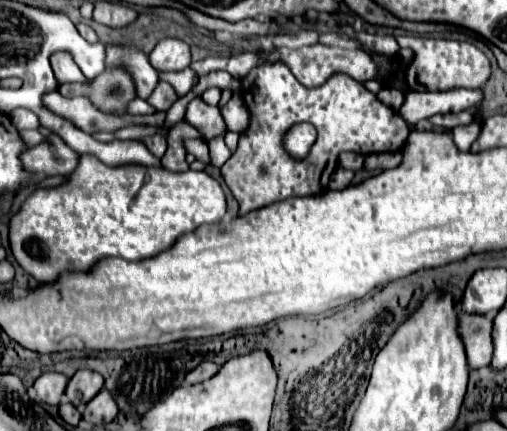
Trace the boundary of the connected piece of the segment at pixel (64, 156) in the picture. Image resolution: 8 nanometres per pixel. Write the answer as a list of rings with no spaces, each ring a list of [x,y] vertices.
[[[58,134],[48,136],[46,142],[40,142],[22,154],[22,166],[28,166],[34,174],[44,174],[44,178],[66,176],[76,168],[76,164],[78,154],[70,150]]]

